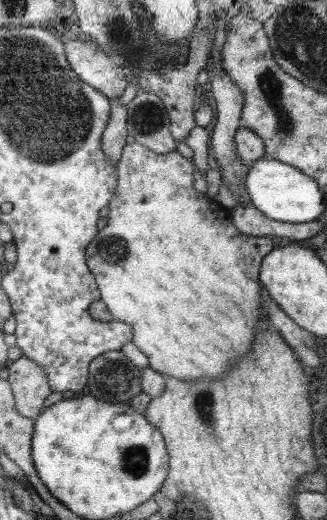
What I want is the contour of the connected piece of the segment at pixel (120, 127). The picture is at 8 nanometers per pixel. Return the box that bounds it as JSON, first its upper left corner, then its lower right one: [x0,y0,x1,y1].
[102,98,127,166]

